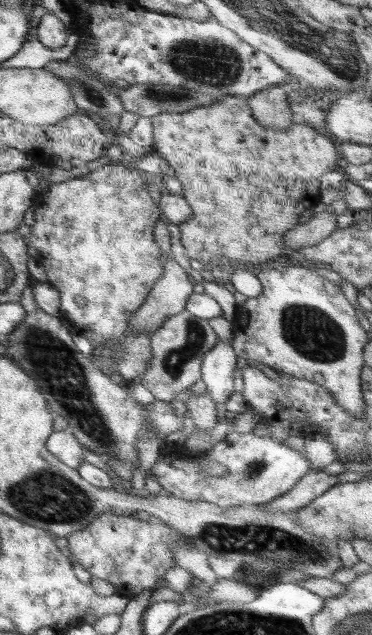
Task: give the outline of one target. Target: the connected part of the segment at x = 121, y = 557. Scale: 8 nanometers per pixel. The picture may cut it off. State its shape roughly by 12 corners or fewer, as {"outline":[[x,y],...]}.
{"outline":[[98,515],[67,549],[129,600],[189,543],[158,519]]}

